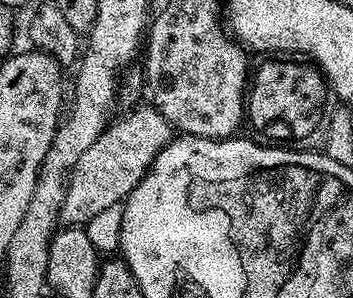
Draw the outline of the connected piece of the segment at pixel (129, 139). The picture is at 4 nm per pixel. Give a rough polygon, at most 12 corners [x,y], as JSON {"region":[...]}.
{"region":[[152,106],[101,131],[75,162],[62,225],[128,200],[175,136]]}

